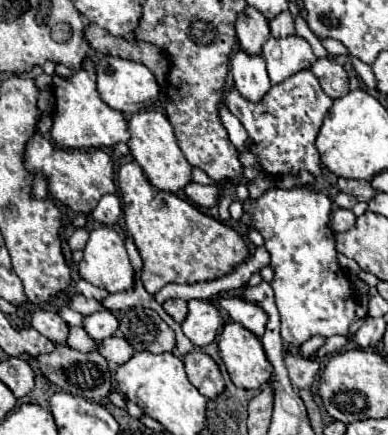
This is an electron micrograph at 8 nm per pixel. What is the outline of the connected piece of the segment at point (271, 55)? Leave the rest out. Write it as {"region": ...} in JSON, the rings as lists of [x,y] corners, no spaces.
{"region":[[[271,36],[263,46],[263,58],[267,64],[271,84],[287,80],[289,76],[309,68],[317,60],[309,42],[299,36],[289,36],[289,38]]]}

